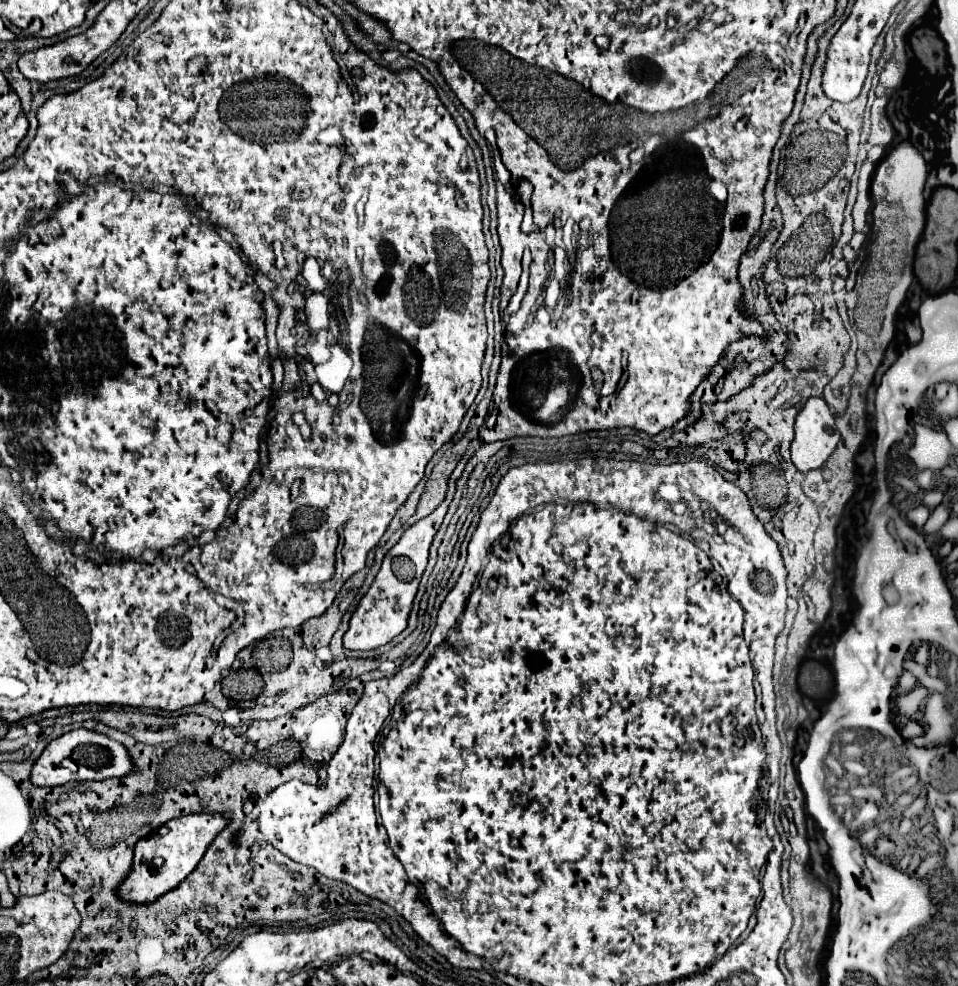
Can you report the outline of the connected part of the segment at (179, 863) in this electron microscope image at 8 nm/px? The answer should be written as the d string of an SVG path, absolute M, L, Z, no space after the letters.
M190 814L174 818L160 830L142 838L134 846L134 862L130 874L116 890L118 898L130 904L150 904L156 902L162 894L178 888L178 884L198 866L206 848L224 826L226 818L222 818L220 814Z

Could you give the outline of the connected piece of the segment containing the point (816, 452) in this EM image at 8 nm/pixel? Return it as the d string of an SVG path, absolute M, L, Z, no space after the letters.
M810 398L796 416L792 462L800 472L822 468L840 442L834 416L824 398Z

